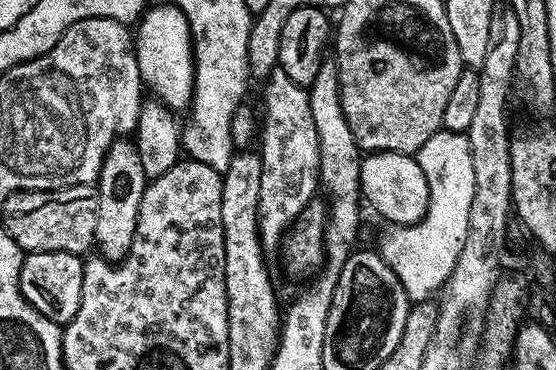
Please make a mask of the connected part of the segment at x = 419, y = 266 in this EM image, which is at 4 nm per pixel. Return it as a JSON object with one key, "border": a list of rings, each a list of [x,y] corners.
{"border":[[[447,128],[438,129],[415,154],[419,167],[427,179],[429,206],[421,221],[414,225],[389,225],[381,237],[381,257],[403,283],[410,302],[430,300],[433,292],[440,290],[449,280],[459,251],[467,239],[467,215],[475,195],[475,166],[471,163],[471,143],[464,133],[452,133]]]}

